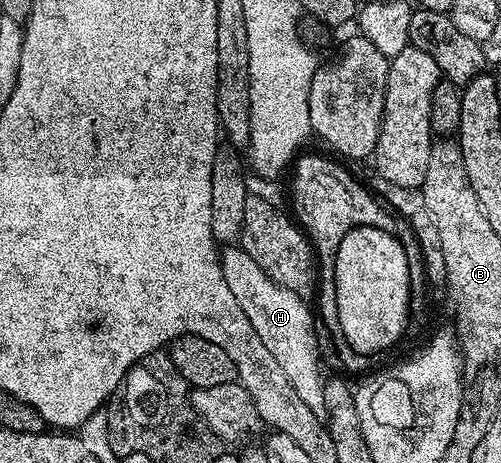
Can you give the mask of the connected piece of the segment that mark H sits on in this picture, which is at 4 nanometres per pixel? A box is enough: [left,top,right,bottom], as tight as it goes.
[220,244,326,415]

